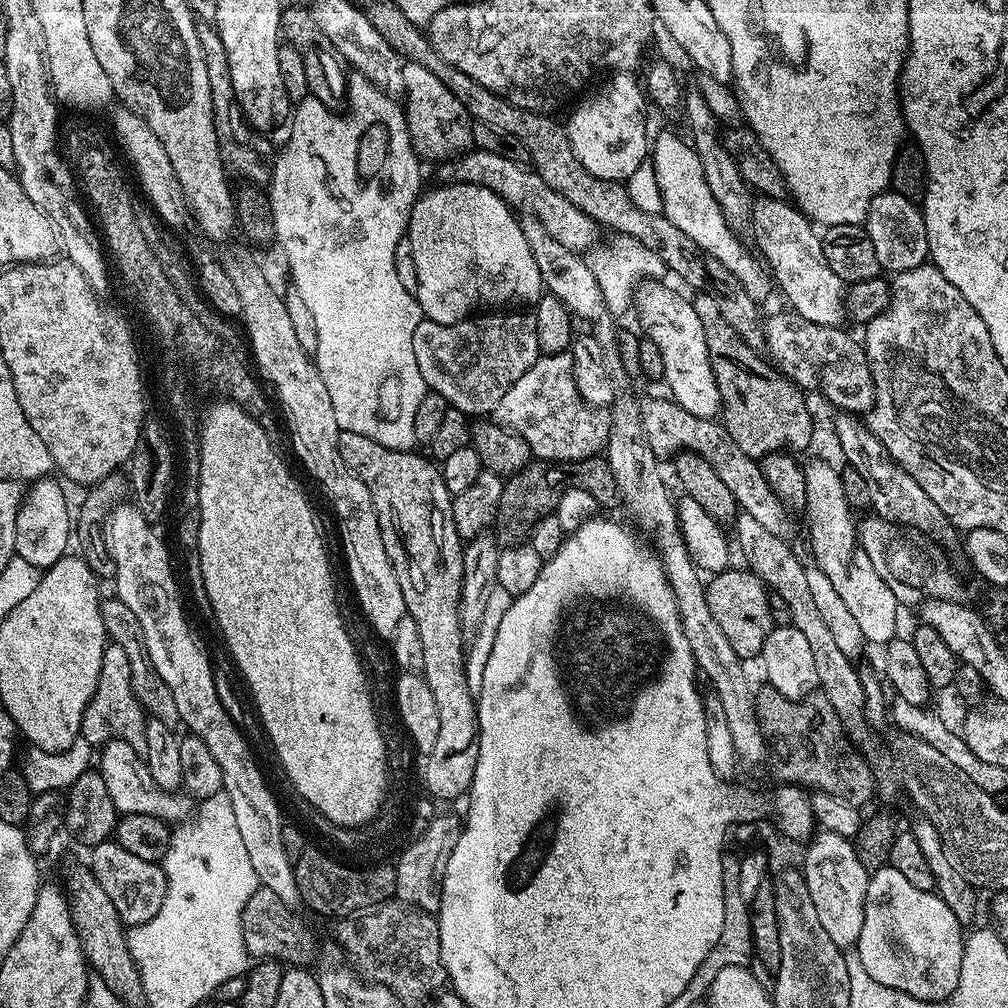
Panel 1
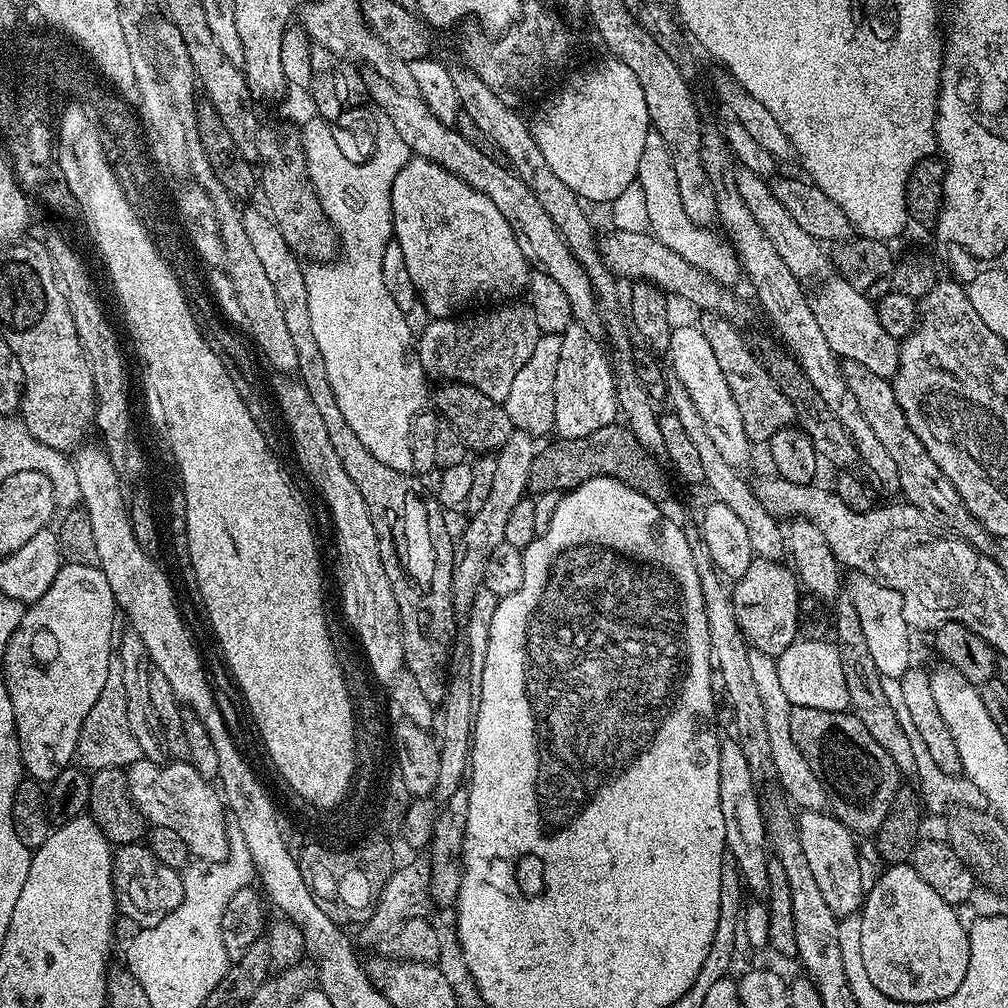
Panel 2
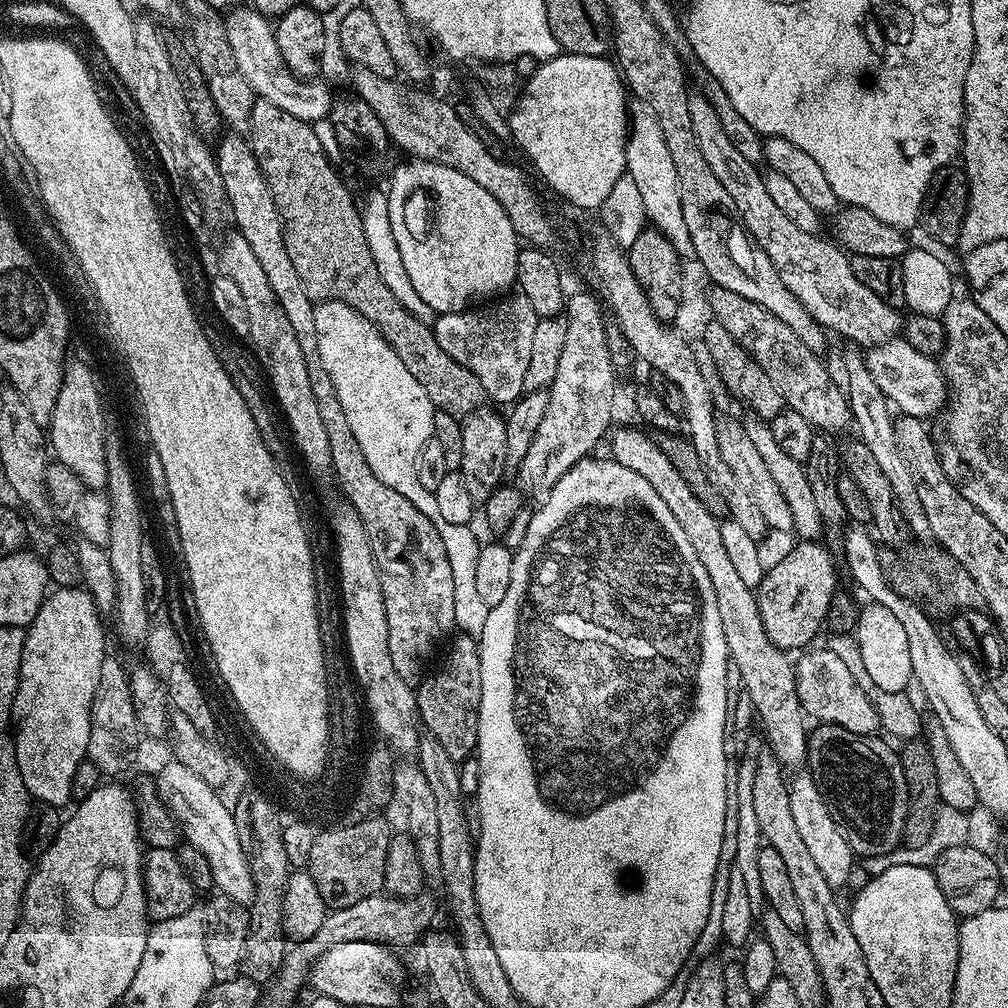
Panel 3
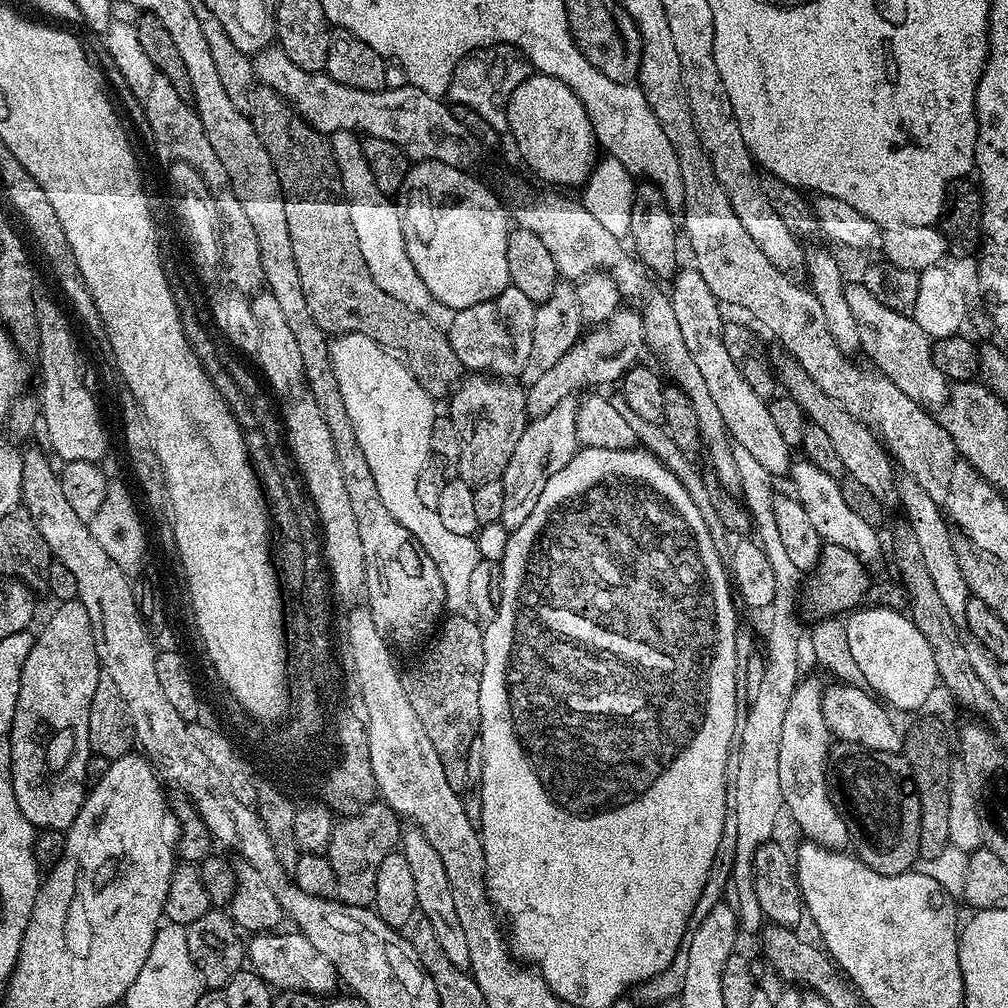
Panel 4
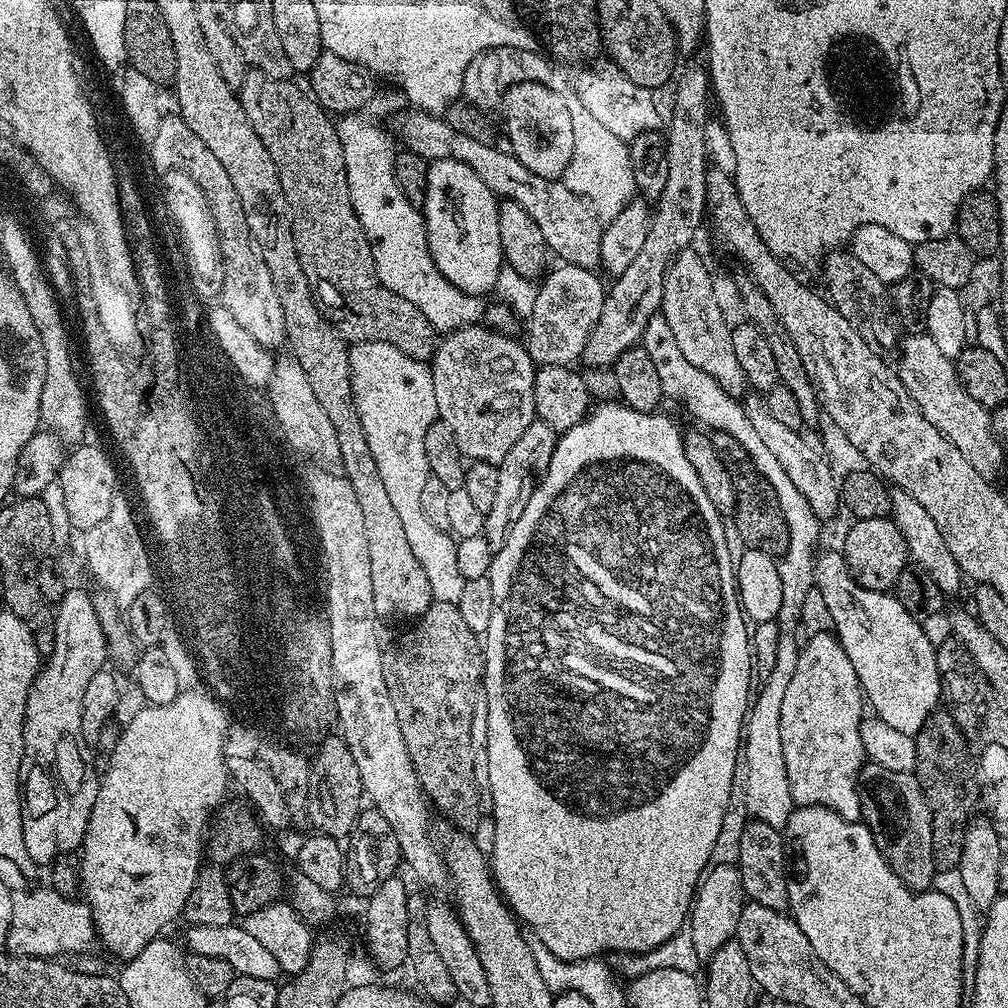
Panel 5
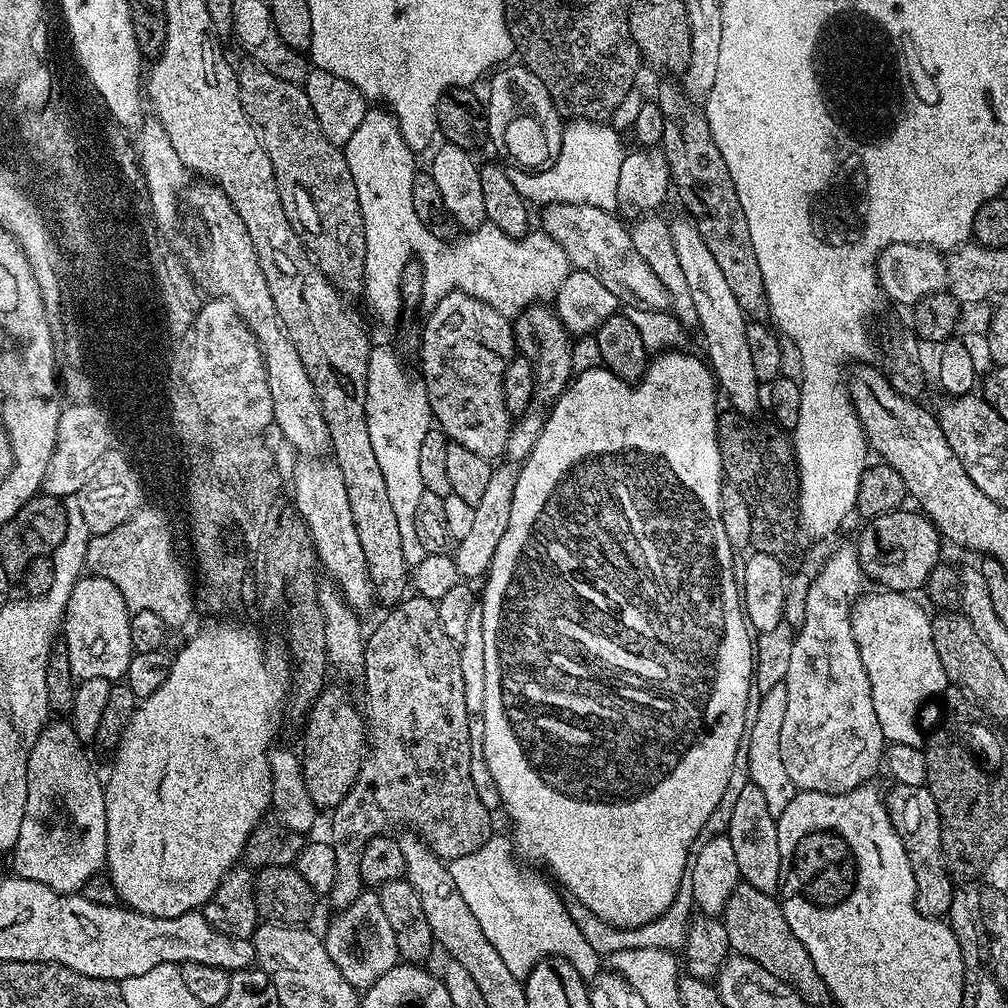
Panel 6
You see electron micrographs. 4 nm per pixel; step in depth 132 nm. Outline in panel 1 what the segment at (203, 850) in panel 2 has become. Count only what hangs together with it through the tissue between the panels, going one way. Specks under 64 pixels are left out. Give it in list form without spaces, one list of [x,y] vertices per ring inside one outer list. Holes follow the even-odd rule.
[[[109,740],[99,749],[98,771],[102,782],[106,782],[106,790],[110,793],[110,799],[114,801],[117,813],[150,814],[165,822],[183,822],[193,815],[192,797],[180,790],[160,791],[154,778],[150,778],[150,770],[144,763],[144,758],[134,750],[134,746],[130,746],[126,742]]]

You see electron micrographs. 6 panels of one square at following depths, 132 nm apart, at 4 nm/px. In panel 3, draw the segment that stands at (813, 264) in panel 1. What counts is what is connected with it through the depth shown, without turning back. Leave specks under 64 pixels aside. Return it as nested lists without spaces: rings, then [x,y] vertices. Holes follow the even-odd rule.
[[[897,338],[869,347],[866,359],[870,374],[874,374],[874,382],[878,382],[878,390],[886,394],[889,405],[897,413],[927,421],[928,416],[939,417],[949,403],[948,382],[939,363],[926,354],[918,354],[918,350],[914,350],[907,340]]]

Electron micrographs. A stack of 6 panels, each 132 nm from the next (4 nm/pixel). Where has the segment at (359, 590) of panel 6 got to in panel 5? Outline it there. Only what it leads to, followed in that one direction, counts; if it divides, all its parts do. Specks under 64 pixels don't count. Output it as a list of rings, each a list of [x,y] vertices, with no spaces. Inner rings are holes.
[[[290,354],[277,359],[272,365],[272,403],[271,415],[276,415],[275,427],[280,427],[284,440],[296,452],[317,460],[320,466],[336,466],[340,463],[338,454],[338,436],[334,434],[334,426],[326,410],[322,410],[310,382],[306,382],[306,373],[298,366],[296,359]]]

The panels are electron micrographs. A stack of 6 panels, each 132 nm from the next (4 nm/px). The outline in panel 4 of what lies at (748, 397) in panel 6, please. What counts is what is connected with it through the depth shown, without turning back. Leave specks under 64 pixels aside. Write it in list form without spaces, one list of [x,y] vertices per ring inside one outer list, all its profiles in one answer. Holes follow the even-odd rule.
[[[800,458],[791,465],[790,477],[792,476],[792,488],[796,501],[806,510],[810,517],[814,530],[820,535],[824,544],[833,544],[842,546],[850,550],[866,566],[872,566],[872,563],[880,556],[880,536],[877,525],[865,522],[855,510],[850,510],[850,506],[842,498],[840,489],[840,480],[837,477],[826,474],[823,470],[818,470],[805,458]]]

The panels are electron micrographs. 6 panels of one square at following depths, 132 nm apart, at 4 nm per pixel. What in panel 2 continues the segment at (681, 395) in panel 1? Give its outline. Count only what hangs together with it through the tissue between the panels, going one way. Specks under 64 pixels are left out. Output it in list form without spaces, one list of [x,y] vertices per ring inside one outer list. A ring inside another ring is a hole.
[[[692,323],[684,324],[681,328],[680,325],[673,327],[666,360],[670,365],[671,375],[678,382],[682,382],[682,386],[686,386],[690,402],[694,402],[702,422],[706,422],[706,431],[714,441],[714,447],[732,468],[743,469],[742,466],[747,462],[754,444],[748,439],[746,426],[742,426],[742,414],[738,410],[738,402],[734,402],[734,394],[730,394],[726,374],[722,374],[722,366],[718,366],[718,358],[714,358],[714,349],[710,347],[710,342],[706,342],[699,326]]]

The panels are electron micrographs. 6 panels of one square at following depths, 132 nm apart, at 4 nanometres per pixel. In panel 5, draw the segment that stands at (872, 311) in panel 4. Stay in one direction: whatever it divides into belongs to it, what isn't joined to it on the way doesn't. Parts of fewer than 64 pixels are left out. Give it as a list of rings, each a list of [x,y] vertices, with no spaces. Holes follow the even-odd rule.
[[[924,332],[905,335],[898,348],[899,356],[900,380],[910,398],[914,398],[918,410],[922,410],[926,422],[930,422],[930,426],[938,429],[947,440],[954,442],[954,446],[966,454],[966,462],[970,462],[970,466],[974,466],[982,478],[995,481],[996,475],[1004,468],[1005,445],[996,435],[989,409],[983,408],[974,402],[974,398],[970,398],[970,394],[966,394],[956,373],[954,360],[942,354],[933,338]]]

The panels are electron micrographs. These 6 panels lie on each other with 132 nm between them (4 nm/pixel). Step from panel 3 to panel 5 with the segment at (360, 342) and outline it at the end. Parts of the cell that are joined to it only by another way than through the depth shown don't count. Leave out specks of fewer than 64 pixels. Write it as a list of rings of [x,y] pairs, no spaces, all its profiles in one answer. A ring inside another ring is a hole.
[[[362,342],[361,344],[352,344],[348,350],[350,358],[350,382],[352,383],[352,397],[354,398],[354,406],[358,410],[358,418],[362,422],[362,430],[366,434],[366,442],[370,445],[370,454],[374,454],[374,462],[378,462],[378,474],[382,474],[382,483],[386,486],[386,495],[390,497],[390,503],[394,506],[395,513],[402,521],[402,527],[406,530],[406,542],[410,542],[410,550],[414,550],[414,558],[418,558],[419,564],[422,566],[423,573],[426,574],[426,582],[430,584],[432,591],[432,599],[438,602],[450,602],[456,604],[458,598],[462,598],[462,586],[465,579],[458,570],[458,554],[456,553],[457,541],[453,539],[448,532],[438,530],[432,522],[427,521],[426,514],[422,514],[422,489],[426,486],[430,475],[428,463],[426,462],[426,430],[430,430],[430,426],[438,419],[436,415],[436,403],[434,402],[434,384],[432,378],[432,369],[423,360],[415,360],[406,354],[402,354],[402,350],[398,350],[398,346],[390,346],[386,342]]]

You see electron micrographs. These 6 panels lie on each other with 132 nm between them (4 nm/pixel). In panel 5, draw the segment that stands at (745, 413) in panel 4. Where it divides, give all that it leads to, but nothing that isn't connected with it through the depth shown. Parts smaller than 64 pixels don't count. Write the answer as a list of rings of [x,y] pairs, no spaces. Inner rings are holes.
[[[693,250],[679,252],[666,270],[666,278],[662,286],[662,302],[660,312],[666,318],[674,339],[682,354],[698,370],[703,370],[722,386],[722,390],[730,396],[743,397],[746,392],[746,381],[742,374],[742,366],[738,366],[738,358],[734,354],[730,324],[724,321],[724,312],[720,309],[720,300],[716,297],[716,288],[712,285],[712,276],[704,265],[704,260]]]

